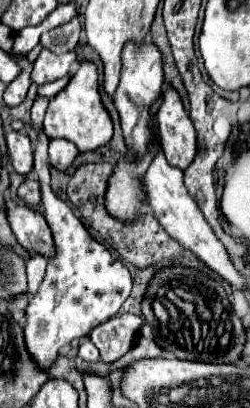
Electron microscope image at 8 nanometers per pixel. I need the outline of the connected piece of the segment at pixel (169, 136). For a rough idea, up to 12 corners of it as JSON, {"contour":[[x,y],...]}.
{"contour":[[166,83],[156,113],[170,165],[186,169],[196,131],[178,91]]}

